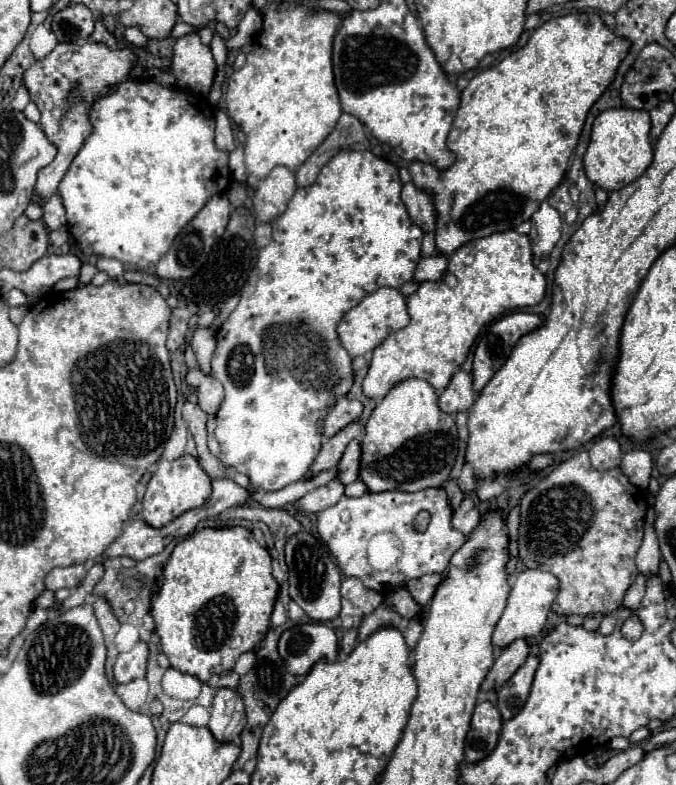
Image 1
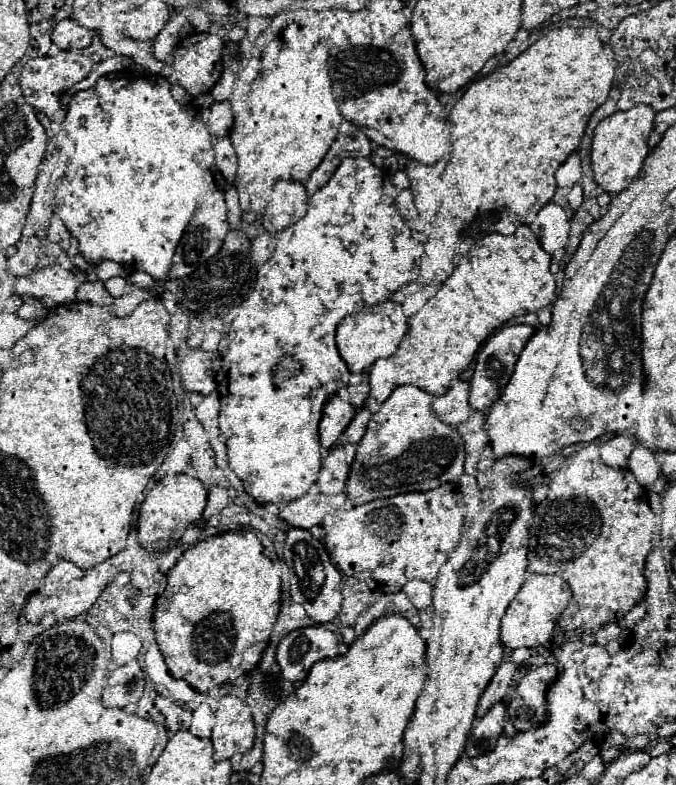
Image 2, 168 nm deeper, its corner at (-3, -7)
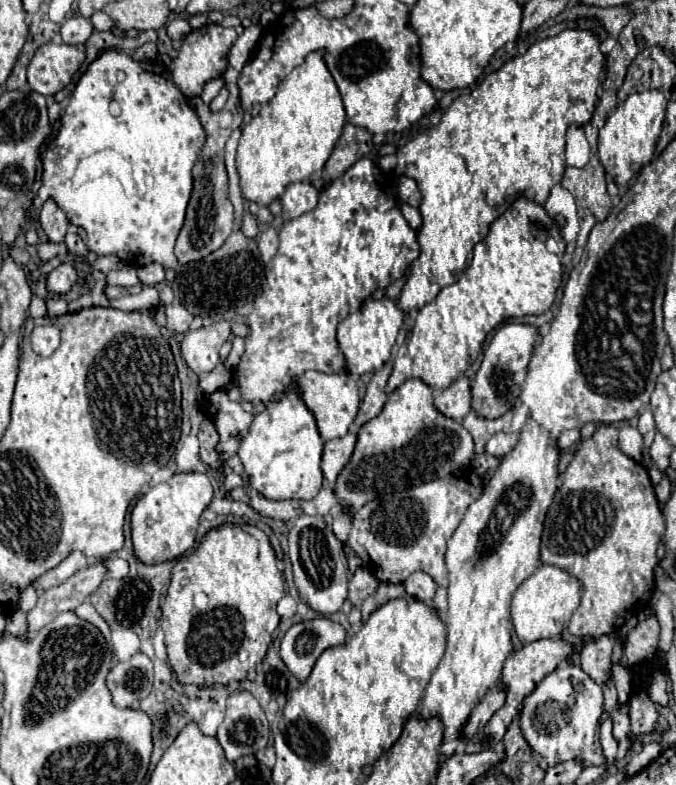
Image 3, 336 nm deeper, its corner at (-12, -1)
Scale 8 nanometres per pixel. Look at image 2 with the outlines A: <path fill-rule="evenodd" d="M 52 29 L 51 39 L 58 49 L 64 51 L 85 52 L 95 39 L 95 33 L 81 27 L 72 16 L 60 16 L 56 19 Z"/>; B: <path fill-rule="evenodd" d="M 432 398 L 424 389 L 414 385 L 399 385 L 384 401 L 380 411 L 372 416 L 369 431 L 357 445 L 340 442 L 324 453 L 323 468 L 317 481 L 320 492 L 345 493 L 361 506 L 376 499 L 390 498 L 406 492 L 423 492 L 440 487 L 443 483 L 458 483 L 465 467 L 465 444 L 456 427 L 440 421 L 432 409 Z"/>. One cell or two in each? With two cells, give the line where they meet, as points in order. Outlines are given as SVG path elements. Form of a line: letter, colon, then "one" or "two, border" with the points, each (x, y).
A: one
B: two, border (357, 446), (355, 459), (351, 464), (346, 481), (345, 492)

